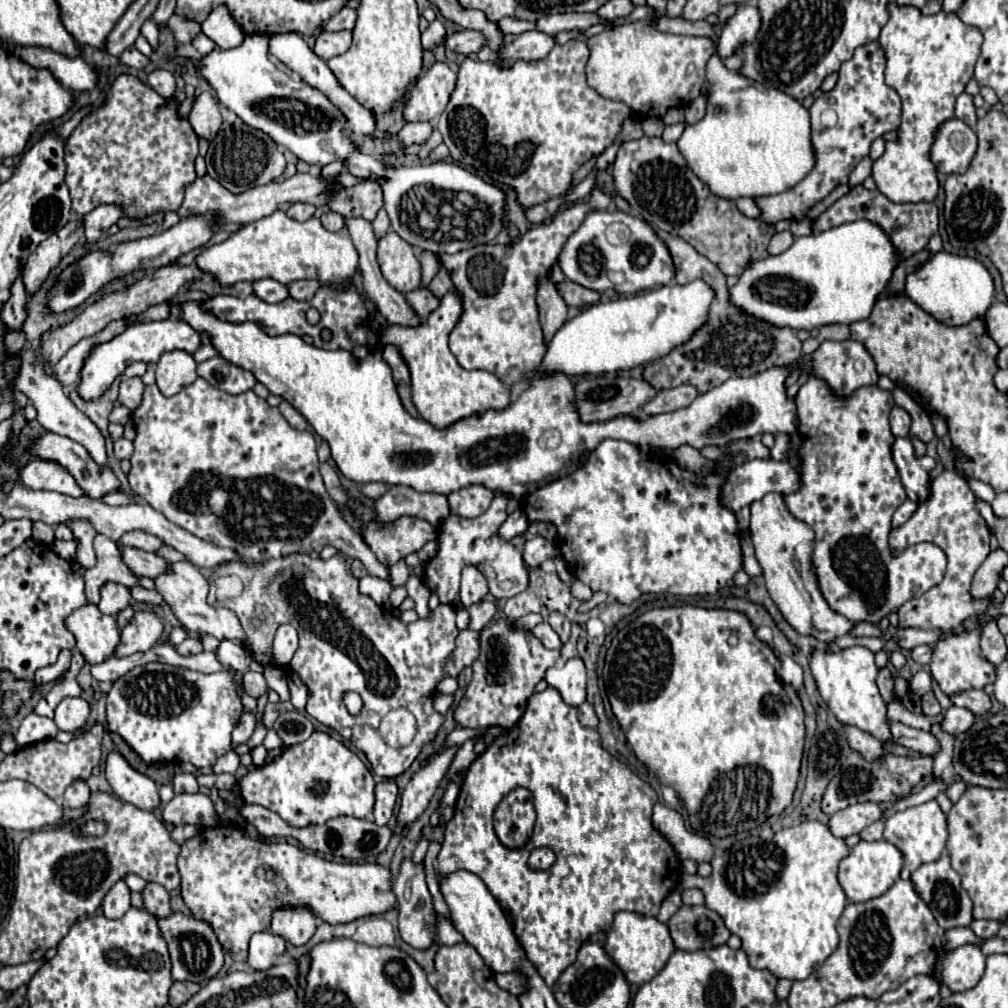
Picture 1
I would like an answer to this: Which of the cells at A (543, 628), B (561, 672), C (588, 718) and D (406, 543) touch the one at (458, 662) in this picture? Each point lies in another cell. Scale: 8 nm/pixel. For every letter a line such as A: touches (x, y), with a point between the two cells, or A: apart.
A: apart
B: apart
C: apart
D: apart

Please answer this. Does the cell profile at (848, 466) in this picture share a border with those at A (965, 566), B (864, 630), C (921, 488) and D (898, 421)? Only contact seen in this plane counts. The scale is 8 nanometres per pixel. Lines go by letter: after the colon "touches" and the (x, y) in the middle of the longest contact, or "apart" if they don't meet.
A: touches (917, 544)
B: touches (867, 622)
C: touches (897, 470)
D: touches (889, 422)

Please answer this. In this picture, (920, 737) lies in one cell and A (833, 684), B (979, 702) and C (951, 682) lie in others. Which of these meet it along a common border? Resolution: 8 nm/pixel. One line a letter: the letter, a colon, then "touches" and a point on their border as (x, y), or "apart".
A: touches (890, 731)
B: apart
C: apart

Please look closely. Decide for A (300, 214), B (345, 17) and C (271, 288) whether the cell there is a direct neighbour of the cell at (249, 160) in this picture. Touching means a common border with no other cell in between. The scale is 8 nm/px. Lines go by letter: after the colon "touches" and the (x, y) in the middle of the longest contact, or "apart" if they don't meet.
A: apart
B: apart
C: apart

